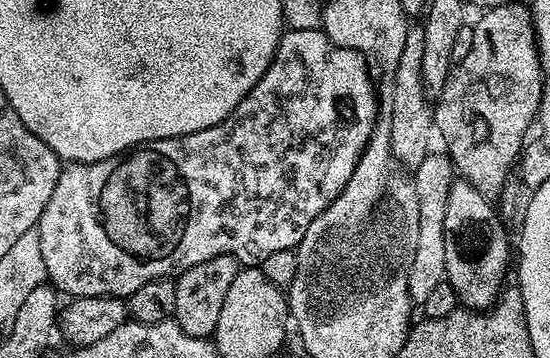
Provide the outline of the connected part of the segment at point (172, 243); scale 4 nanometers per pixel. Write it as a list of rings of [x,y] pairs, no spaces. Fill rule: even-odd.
[[[321,29],[285,30],[281,41],[273,55],[273,64],[267,66],[263,78],[235,106],[232,114],[222,122],[207,130],[199,130],[186,136],[172,136],[170,140],[152,140],[139,144],[118,156],[103,158],[94,164],[66,163],[59,174],[59,182],[55,182],[55,190],[43,206],[43,214],[39,218],[36,230],[39,234],[39,246],[43,249],[43,266],[48,283],[58,293],[66,297],[79,296],[120,296],[127,298],[139,290],[139,286],[147,286],[147,282],[176,277],[186,272],[191,266],[199,266],[199,262],[207,262],[207,258],[220,256],[236,256],[245,266],[253,266],[262,260],[271,258],[271,254],[279,254],[279,250],[296,249],[303,234],[307,234],[307,226],[327,210],[329,203],[347,186],[363,150],[369,145],[373,127],[378,122],[377,92],[373,89],[373,80],[369,77],[366,57],[354,48],[344,48],[335,42]]]

